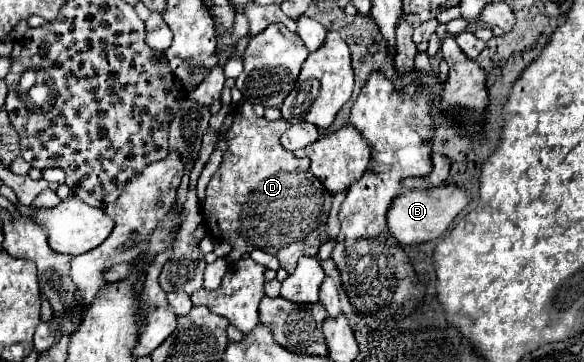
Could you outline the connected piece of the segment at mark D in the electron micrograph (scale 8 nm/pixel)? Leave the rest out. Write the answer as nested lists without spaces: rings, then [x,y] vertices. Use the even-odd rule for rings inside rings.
[[[245,102],[237,114],[231,130],[227,132],[227,150],[223,154],[223,162],[207,184],[207,200],[203,204],[205,226],[215,240],[227,240],[231,244],[231,252],[225,256],[227,262],[239,260],[243,254],[253,250],[263,250],[275,256],[289,274],[293,274],[297,260],[301,256],[317,256],[319,250],[319,232],[323,230],[325,218],[331,208],[331,194],[323,188],[323,184],[309,172],[307,158],[295,158],[293,152],[285,150],[279,144],[281,134],[291,124],[285,120],[265,120],[255,116],[249,102]]]

